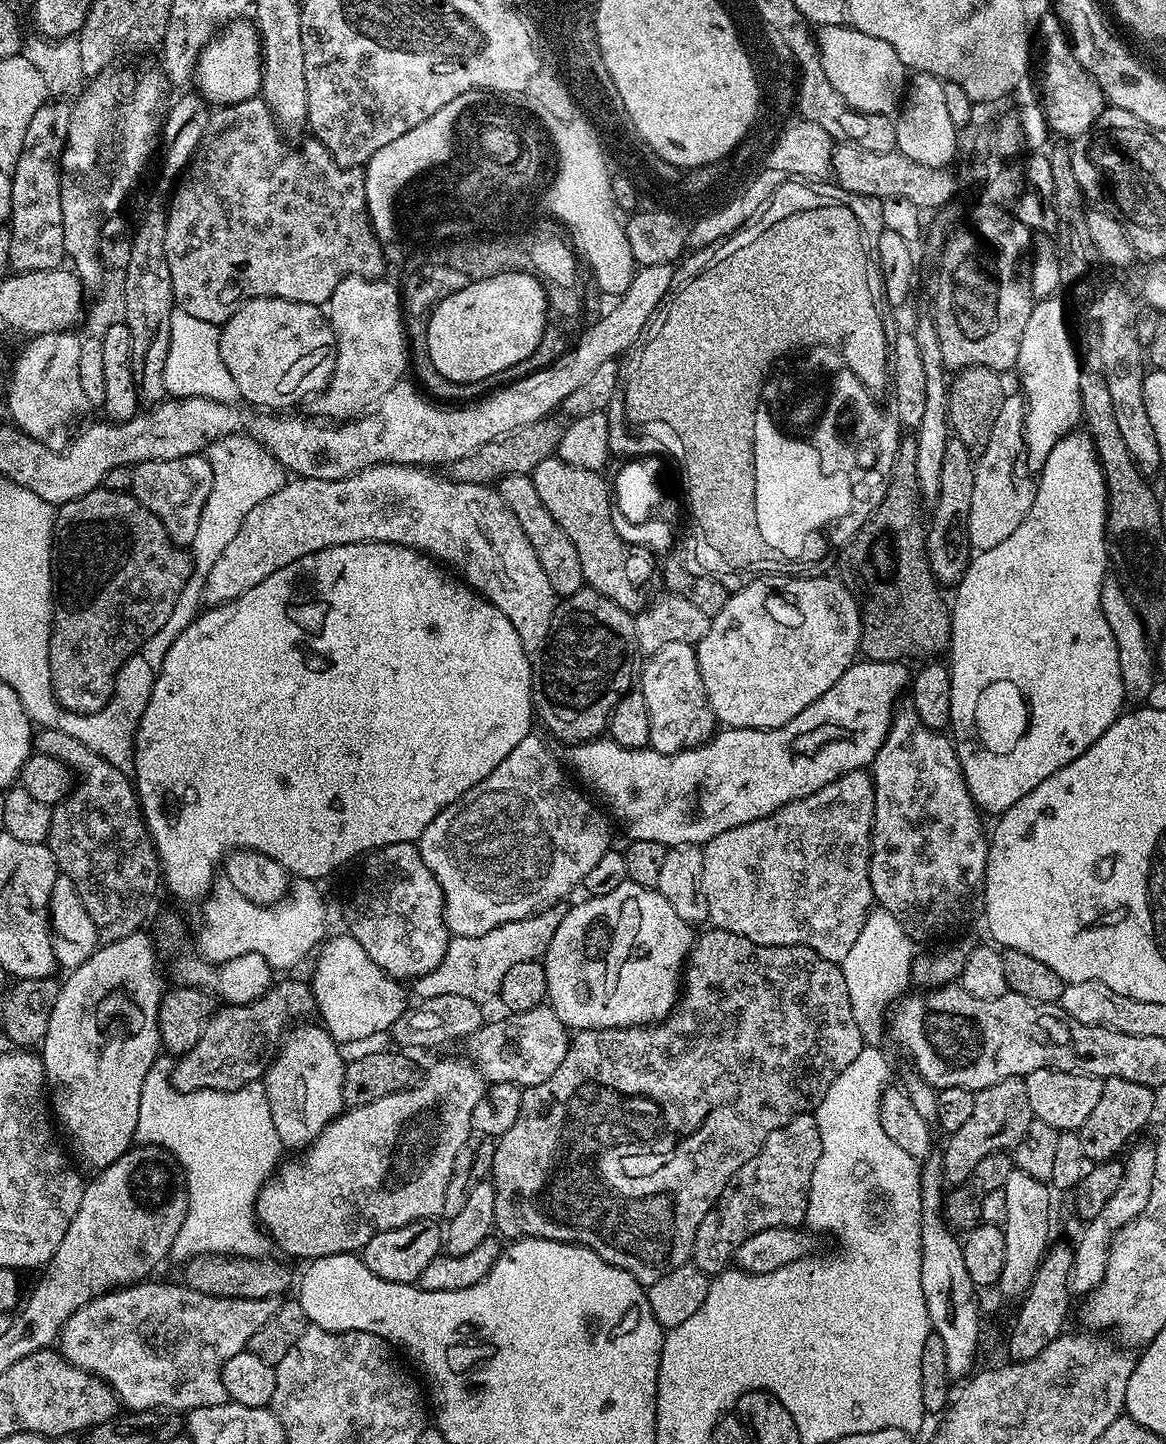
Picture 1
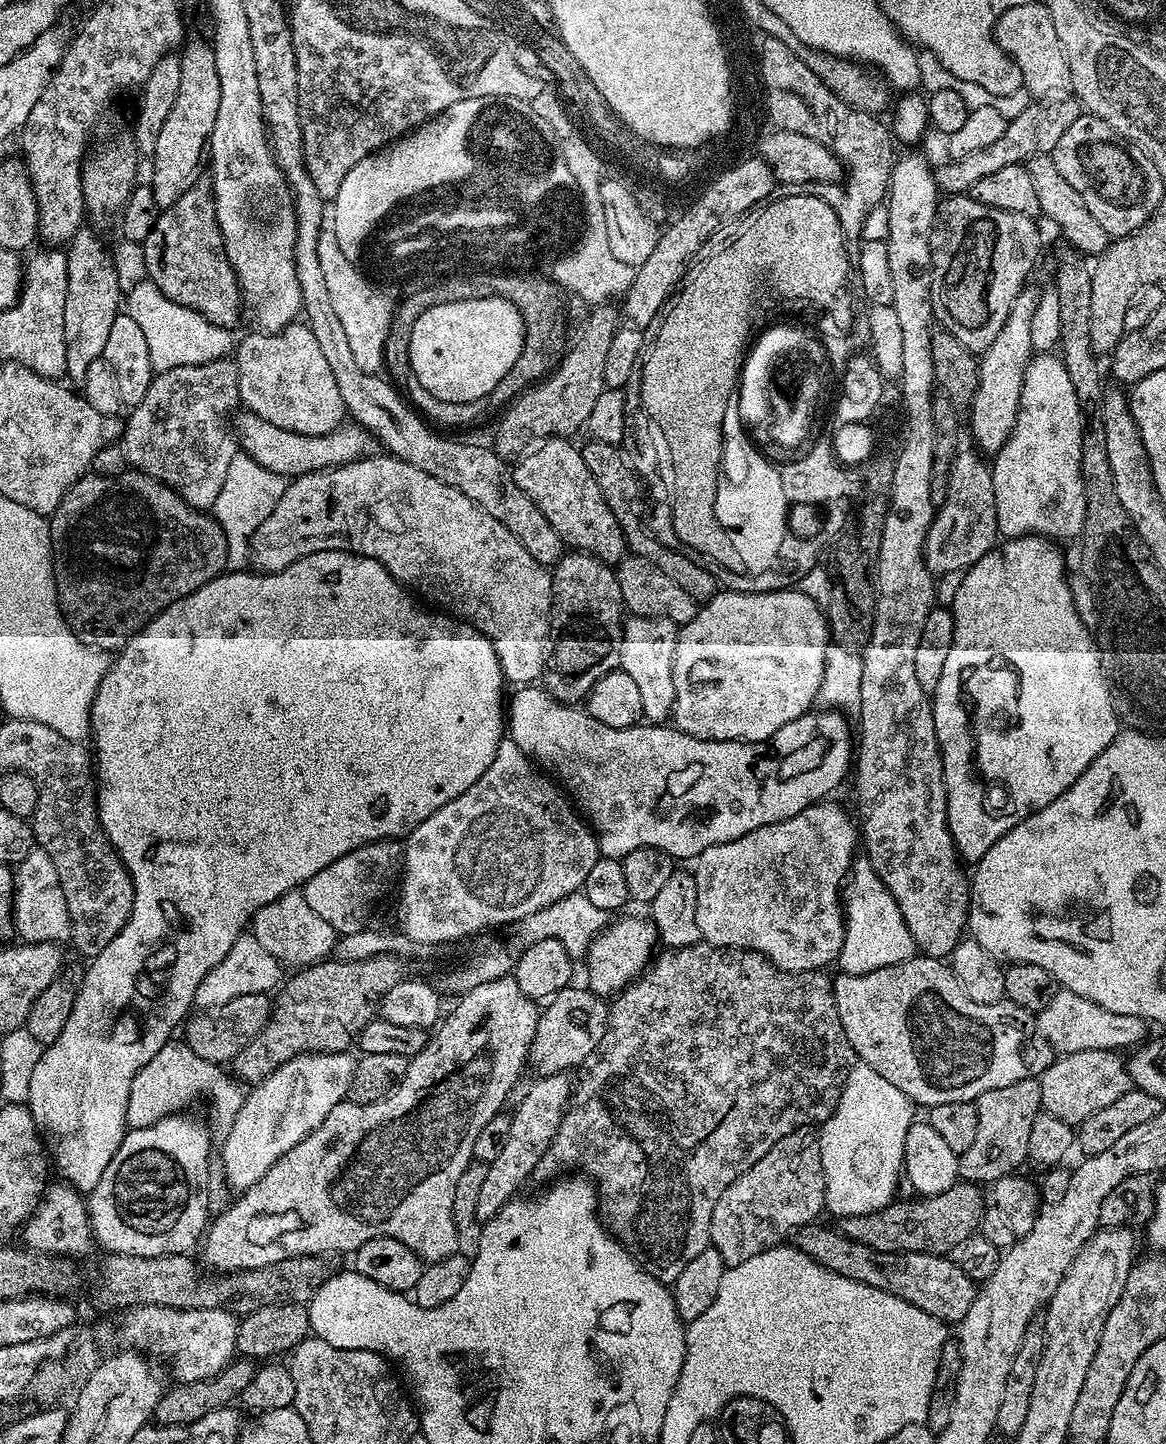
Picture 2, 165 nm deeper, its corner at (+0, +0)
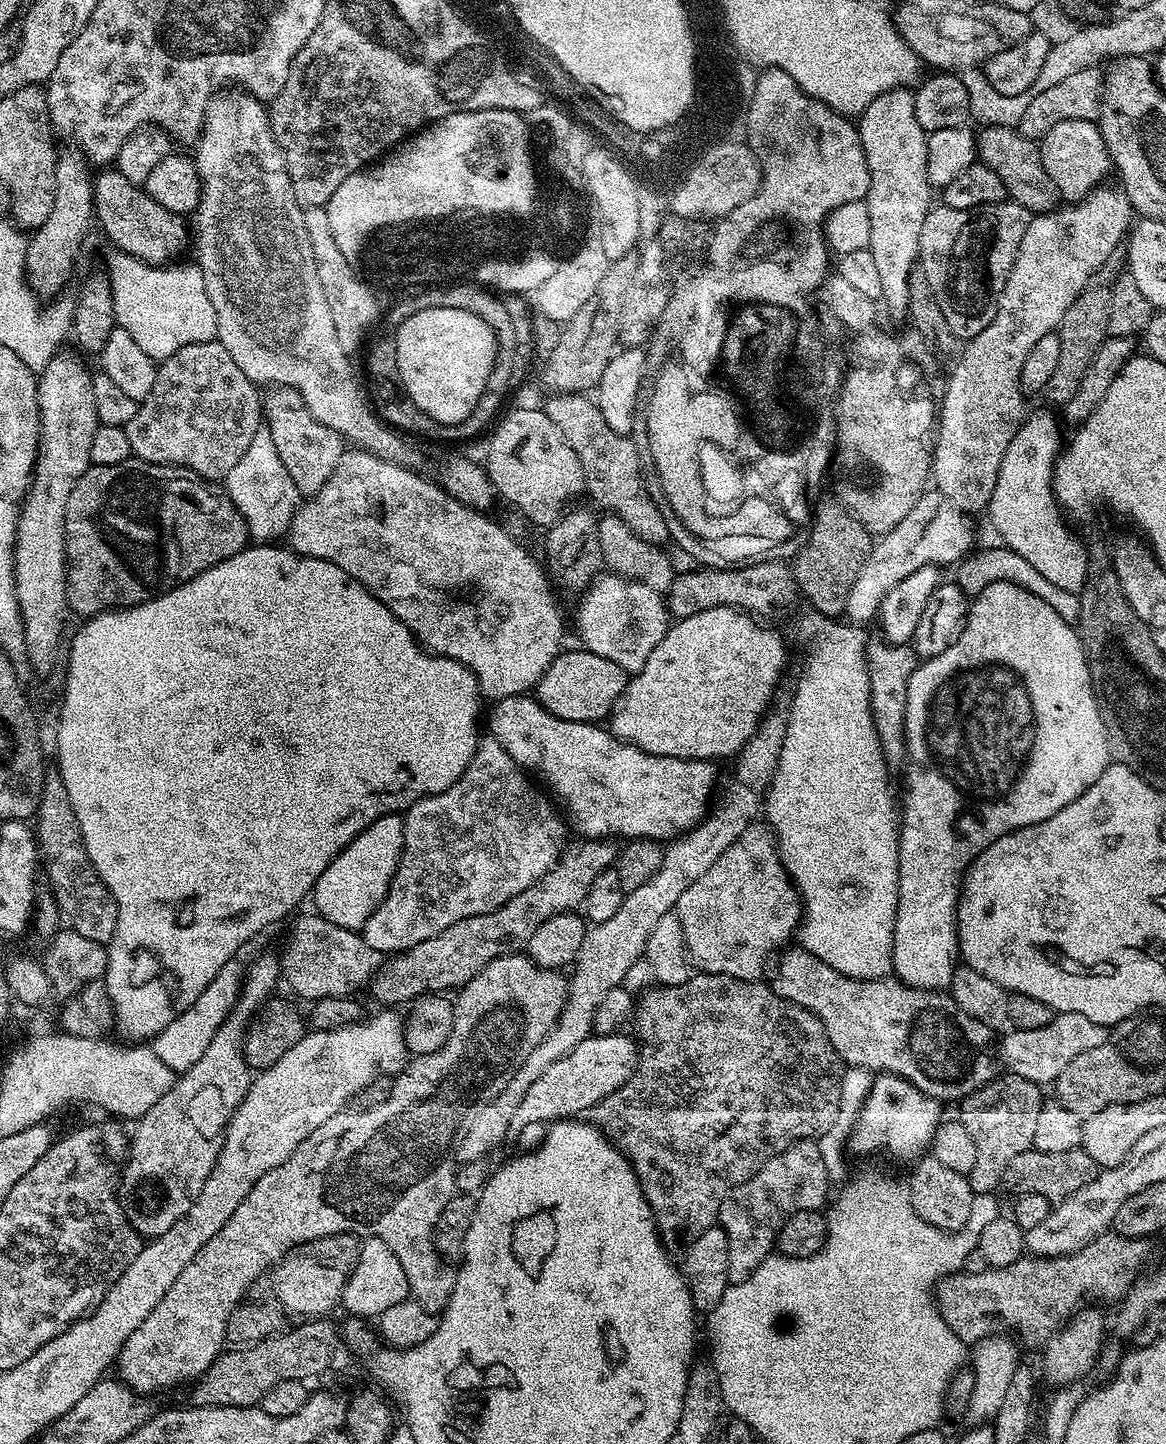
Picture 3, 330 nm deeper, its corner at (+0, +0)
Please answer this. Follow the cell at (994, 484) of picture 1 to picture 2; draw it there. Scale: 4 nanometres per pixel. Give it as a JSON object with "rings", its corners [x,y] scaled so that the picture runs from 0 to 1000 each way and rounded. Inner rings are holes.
{"rings":[[[840,312],[823,313],[813,327],[813,341],[803,352],[792,376],[792,389],[800,398],[834,393],[856,374],[851,325]]]}

